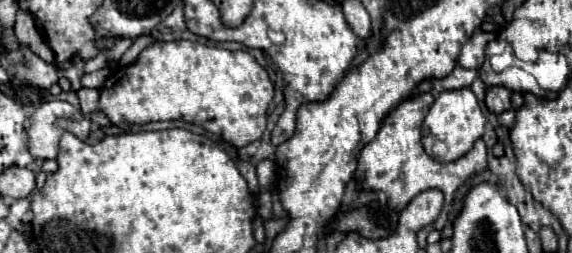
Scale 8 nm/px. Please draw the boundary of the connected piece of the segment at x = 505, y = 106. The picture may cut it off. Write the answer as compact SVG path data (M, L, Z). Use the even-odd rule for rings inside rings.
M489 87L485 105L489 111L493 111L497 115L503 111L509 111L511 109L511 91L505 87Z

